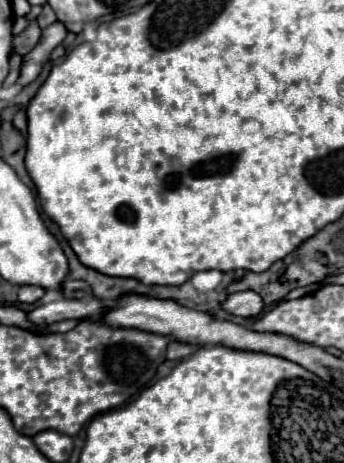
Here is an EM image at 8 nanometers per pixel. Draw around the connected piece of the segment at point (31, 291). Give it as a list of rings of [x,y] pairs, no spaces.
[[[23,285],[19,289],[19,301],[23,303],[35,303],[37,299],[41,299],[45,293],[43,287],[35,287],[35,285]]]

